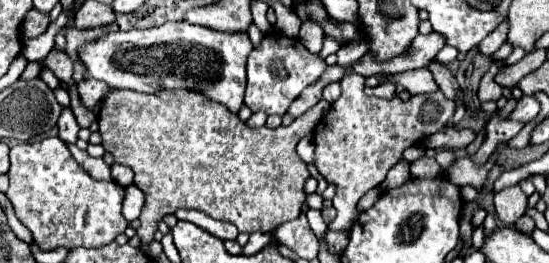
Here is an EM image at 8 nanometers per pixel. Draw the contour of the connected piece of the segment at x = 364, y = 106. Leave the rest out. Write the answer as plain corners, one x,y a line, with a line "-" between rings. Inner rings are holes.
347,74
341,80
341,88
343,92
339,100
331,104
329,112
321,118
313,132
313,164
325,182
337,188
333,196
337,216
327,226
333,232
349,230
359,216
355,208
359,198
385,180
387,172
403,158
403,152
409,146
415,146
423,138
445,128
455,112
455,102
435,98
435,92
415,94
407,102
403,102
399,96
391,100
367,96
363,92
363,76
359,74

